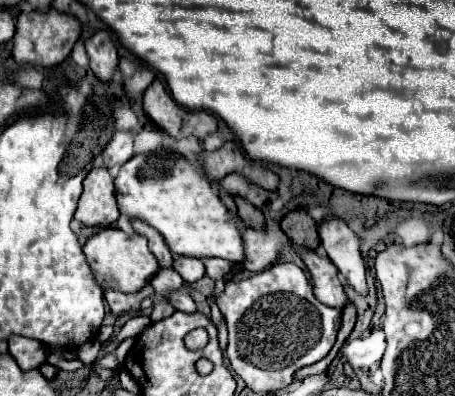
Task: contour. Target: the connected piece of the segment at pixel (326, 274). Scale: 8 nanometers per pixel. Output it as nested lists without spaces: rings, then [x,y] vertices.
[[[303,250],[303,262],[313,276],[313,292],[317,300],[331,308],[343,310],[349,300],[343,292],[343,284],[337,278],[337,268],[333,266],[333,262],[327,256],[321,256],[321,250]]]

